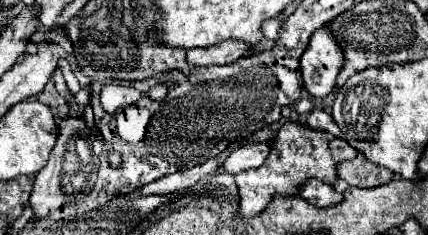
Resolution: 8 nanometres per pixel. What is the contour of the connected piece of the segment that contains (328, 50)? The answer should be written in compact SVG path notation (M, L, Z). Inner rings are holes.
M328 25L320 27L312 39L308 49L300 59L304 89L312 97L326 97L336 83L344 57L340 57L340 49L336 49L336 41L332 41L328 33Z

